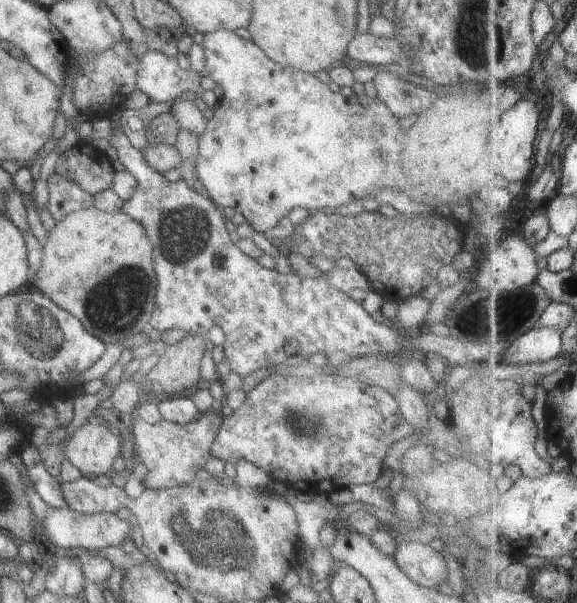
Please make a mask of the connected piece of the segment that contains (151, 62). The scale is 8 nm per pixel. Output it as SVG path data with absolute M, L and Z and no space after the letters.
M147 50L140 55L136 65L136 80L134 88L148 97L149 103L157 107L164 106L177 100L183 92L191 90L192 92L201 92L199 85L200 77L203 73L194 72L193 70L182 70L177 66L175 59L168 58L163 52L157 50Z

